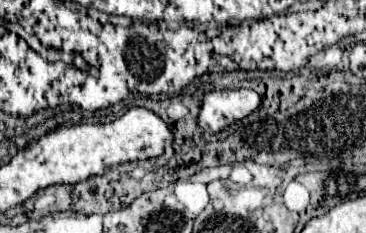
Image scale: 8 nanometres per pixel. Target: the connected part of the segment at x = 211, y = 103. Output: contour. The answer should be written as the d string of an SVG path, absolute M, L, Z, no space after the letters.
M252 89L234 91L210 91L204 95L198 127L208 133L218 133L230 123L254 113L260 107L260 95Z

